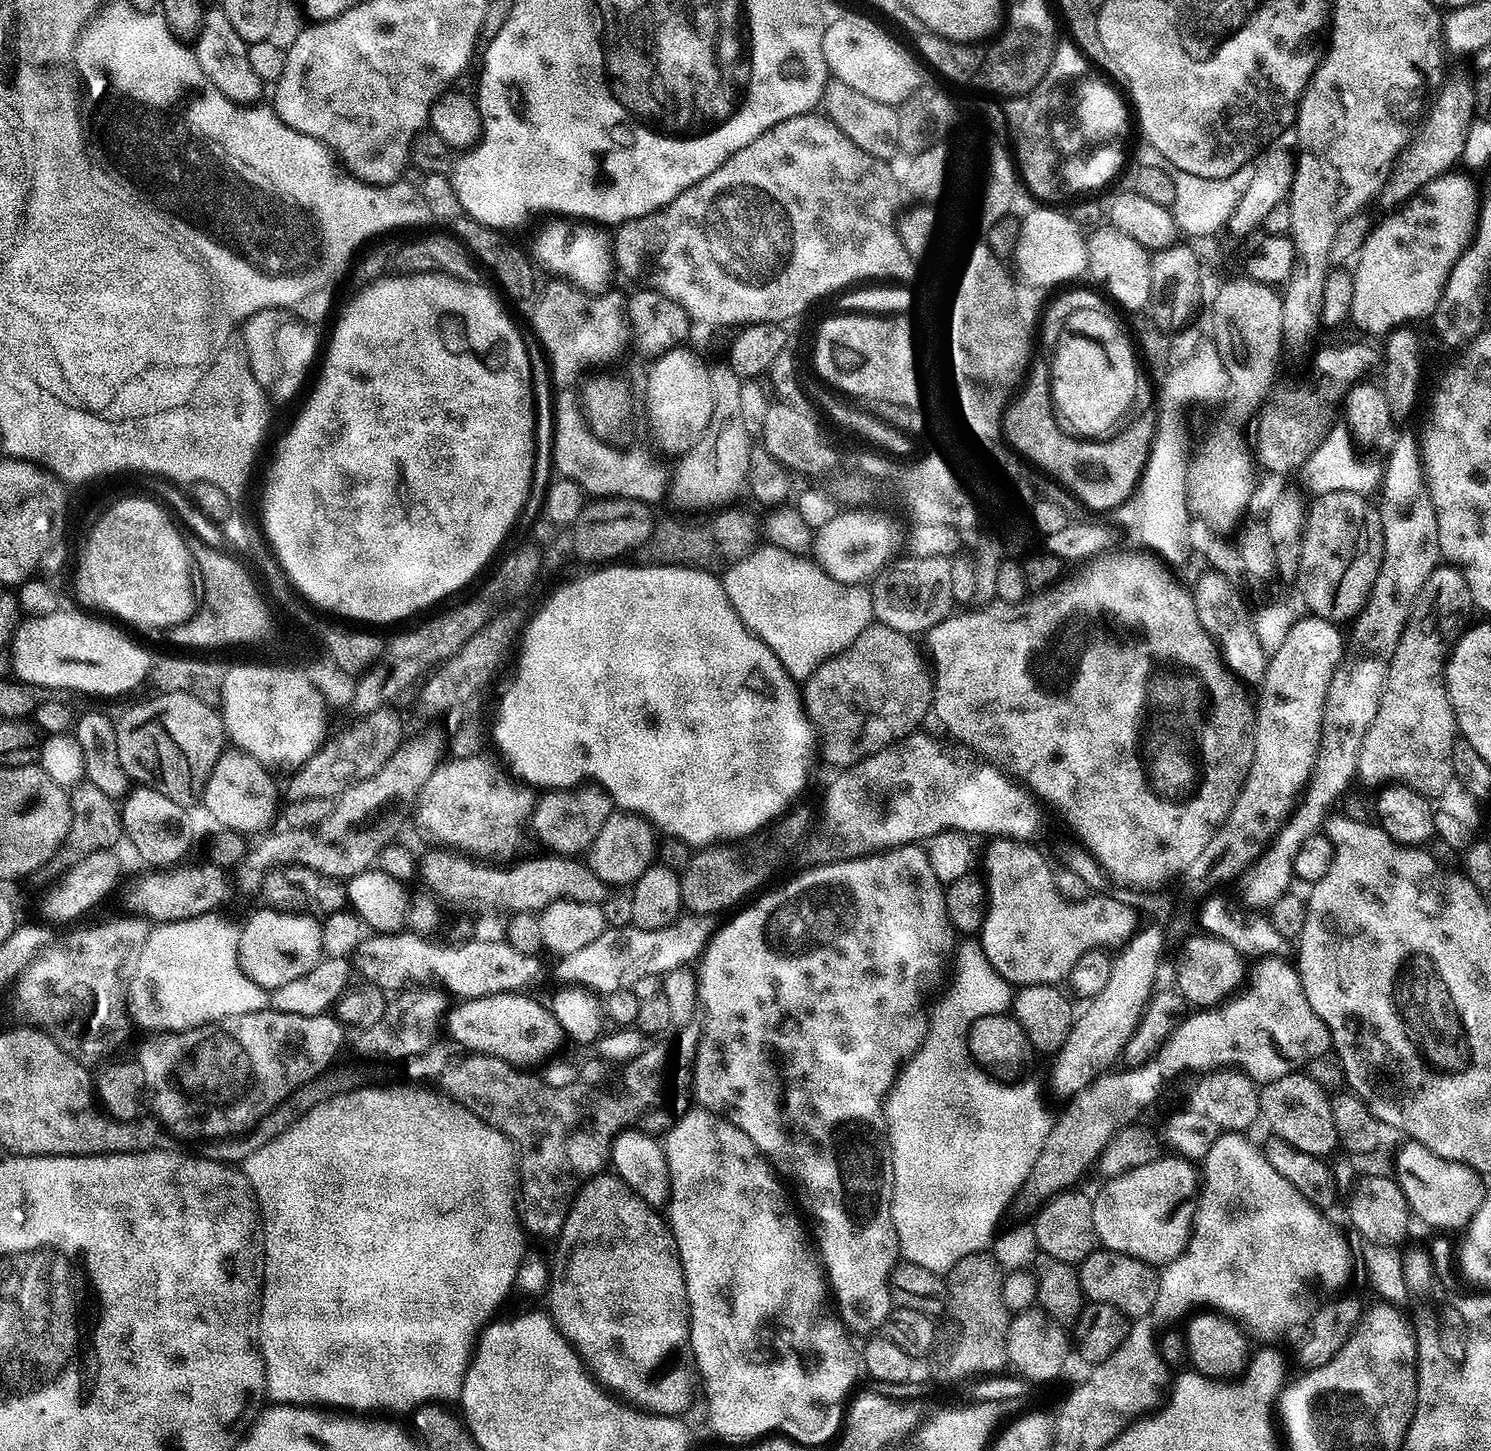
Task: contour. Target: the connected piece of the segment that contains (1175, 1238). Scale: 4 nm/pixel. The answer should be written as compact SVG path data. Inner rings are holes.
M1172 1154L1166 1156L1135 1168L1126 1175L1116 1176L1103 1185L1105 1188L1100 1193L1095 1193L1092 1201L1094 1230L1097 1241L1107 1251L1121 1252L1147 1264L1163 1266L1179 1258L1188 1247L1188 1240L1192 1237L1192 1218L1196 1215L1198 1172L1192 1169L1195 1167L1189 1161Z

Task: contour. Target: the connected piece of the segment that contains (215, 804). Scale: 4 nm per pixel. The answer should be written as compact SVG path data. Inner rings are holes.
M226 750L218 758L218 762L214 766L214 770L210 770L210 778L204 787L204 799L202 804L210 810L213 821L221 829L228 829L243 834L251 834L250 832L263 833L268 823L275 816L278 816L278 808L276 812L276 784L272 781L273 773L269 771L265 765L259 764L254 757L248 752L239 750Z

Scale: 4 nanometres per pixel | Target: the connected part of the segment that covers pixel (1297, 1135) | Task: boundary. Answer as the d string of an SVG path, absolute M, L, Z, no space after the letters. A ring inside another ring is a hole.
M1307 1071L1291 1072L1282 1078L1272 1080L1270 1083L1263 1085L1260 1088L1260 1111L1263 1123L1266 1122L1272 1127L1271 1135L1275 1139L1290 1142L1290 1146L1294 1146L1311 1156L1328 1158L1336 1146L1338 1148L1341 1143L1338 1126L1334 1124L1332 1101L1329 1093L1324 1092L1322 1086L1318 1086L1318 1082L1314 1082L1314 1078L1308 1076Z

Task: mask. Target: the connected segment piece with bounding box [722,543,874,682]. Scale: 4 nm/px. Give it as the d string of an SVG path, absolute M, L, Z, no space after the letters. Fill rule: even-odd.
M770 543L727 568L722 583L738 618L774 650L778 662L797 682L807 680L822 661L846 650L874 620L871 587L835 581L811 559L791 556Z

